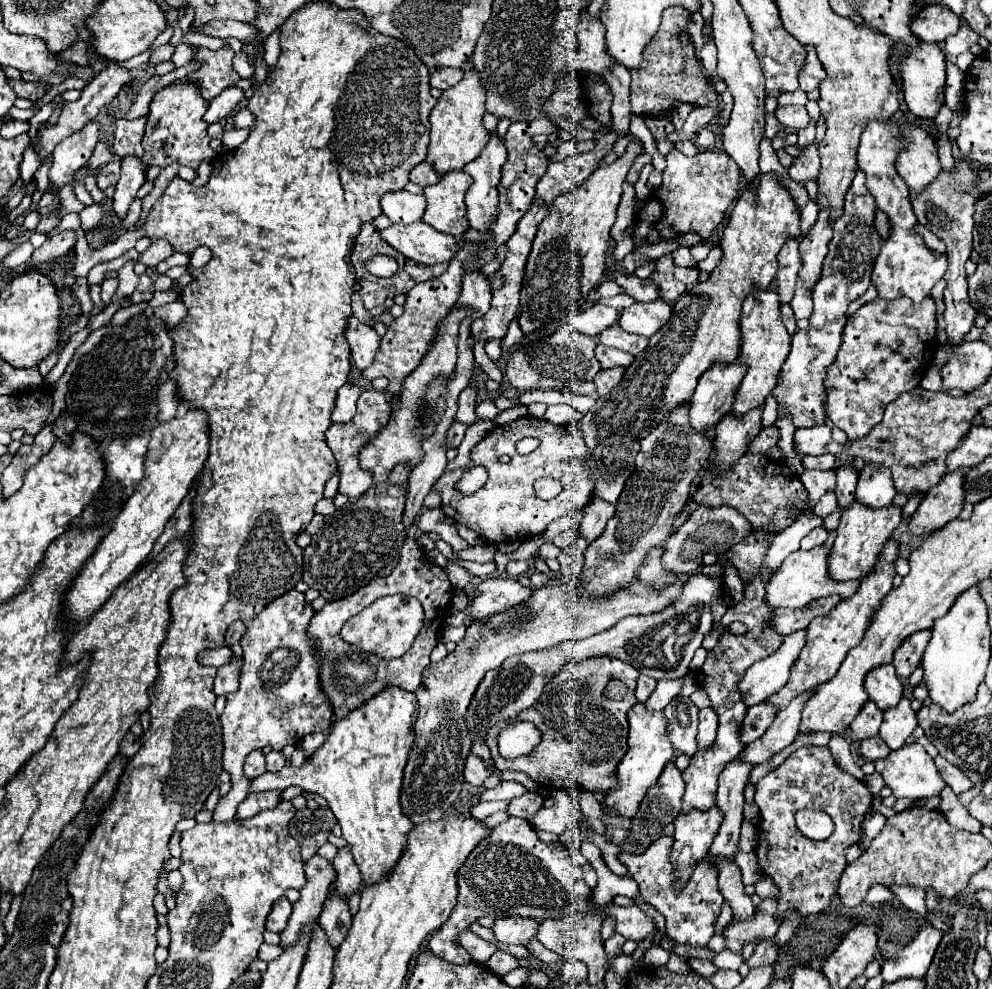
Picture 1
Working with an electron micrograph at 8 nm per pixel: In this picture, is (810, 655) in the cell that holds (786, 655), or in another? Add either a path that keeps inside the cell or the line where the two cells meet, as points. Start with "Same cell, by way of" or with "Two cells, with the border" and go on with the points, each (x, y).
Two cells, with the border (766, 702), (770, 695), (780, 691), (788, 682), (792, 665), (794, 665), (800, 651), (804, 648), (807, 637), (806, 630)

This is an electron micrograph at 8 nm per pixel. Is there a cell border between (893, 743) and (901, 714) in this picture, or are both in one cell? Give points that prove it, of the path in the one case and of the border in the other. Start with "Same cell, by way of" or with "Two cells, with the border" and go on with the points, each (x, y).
Same cell, by way of (899, 729)

